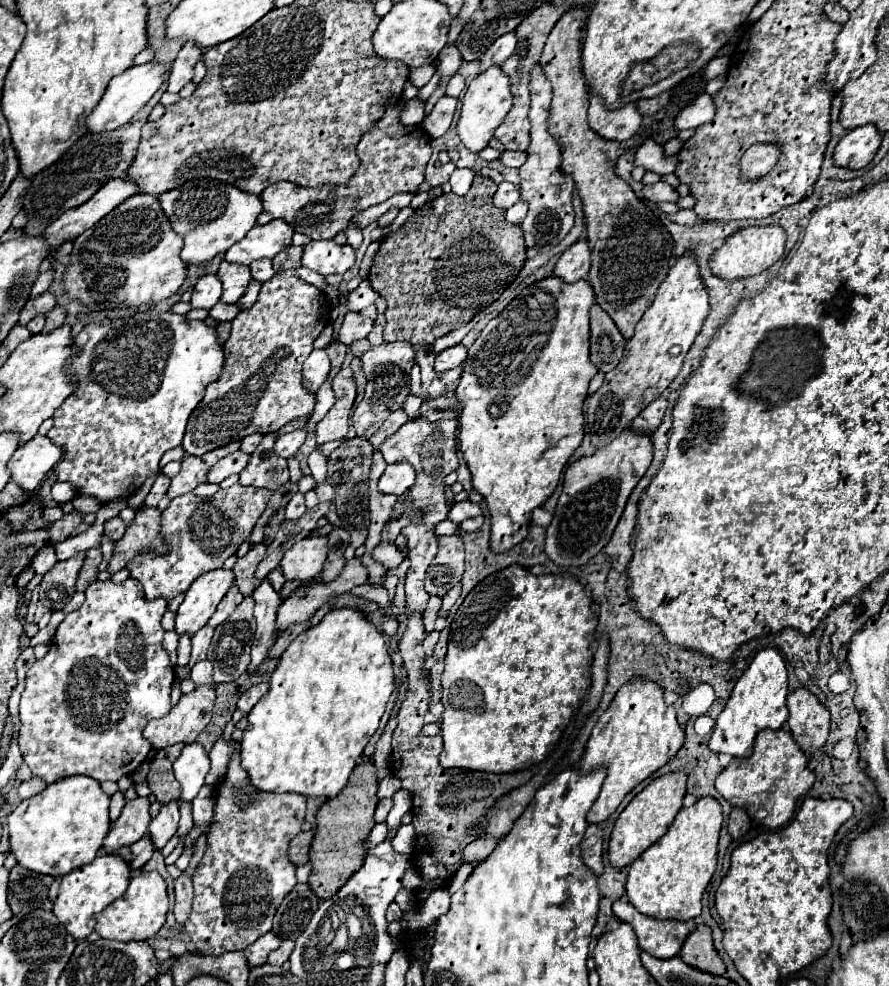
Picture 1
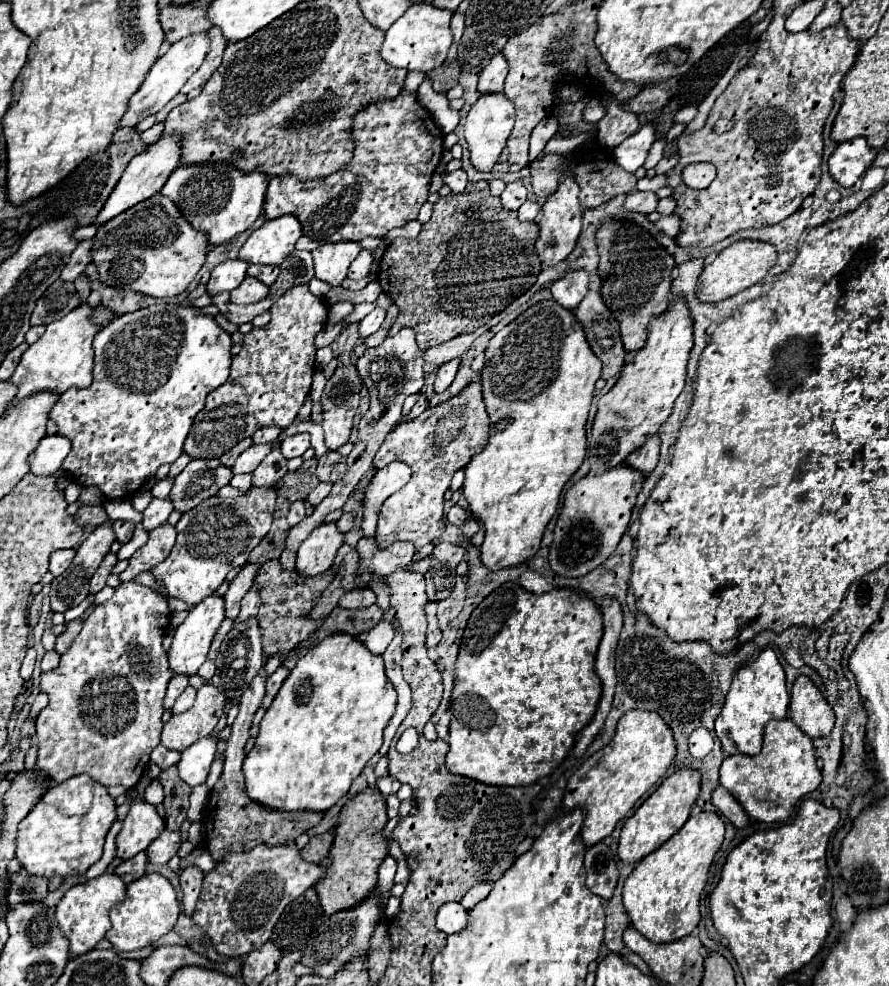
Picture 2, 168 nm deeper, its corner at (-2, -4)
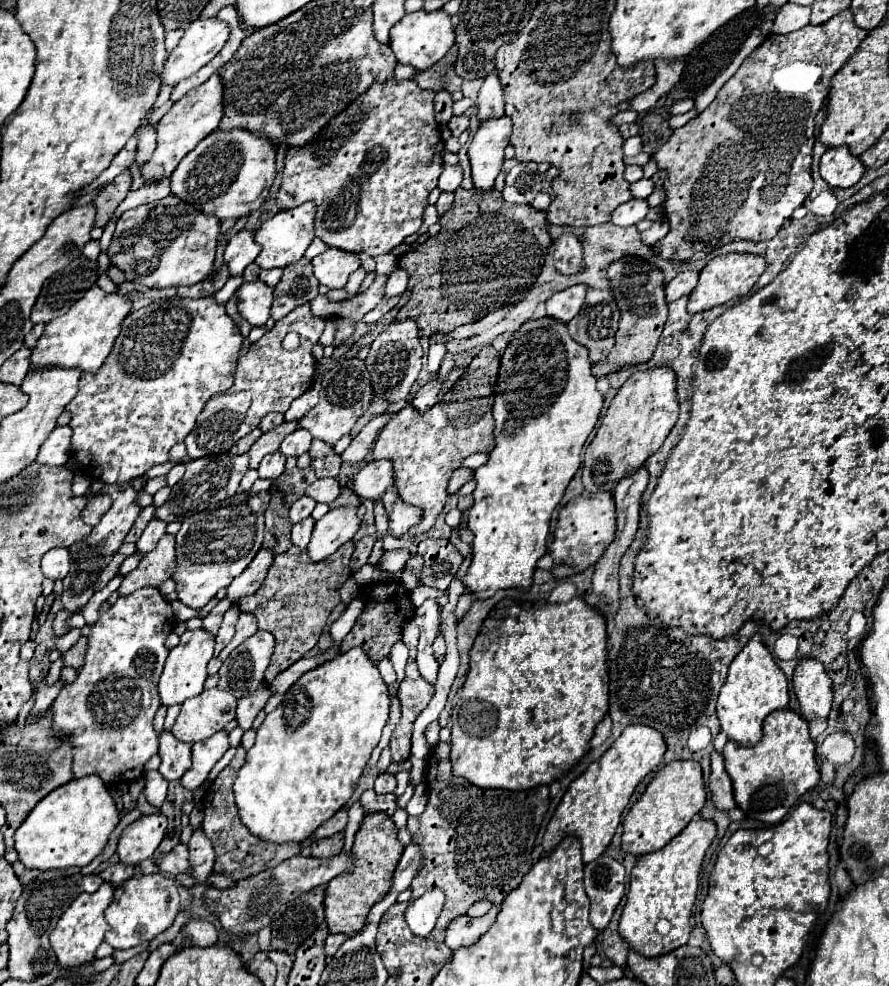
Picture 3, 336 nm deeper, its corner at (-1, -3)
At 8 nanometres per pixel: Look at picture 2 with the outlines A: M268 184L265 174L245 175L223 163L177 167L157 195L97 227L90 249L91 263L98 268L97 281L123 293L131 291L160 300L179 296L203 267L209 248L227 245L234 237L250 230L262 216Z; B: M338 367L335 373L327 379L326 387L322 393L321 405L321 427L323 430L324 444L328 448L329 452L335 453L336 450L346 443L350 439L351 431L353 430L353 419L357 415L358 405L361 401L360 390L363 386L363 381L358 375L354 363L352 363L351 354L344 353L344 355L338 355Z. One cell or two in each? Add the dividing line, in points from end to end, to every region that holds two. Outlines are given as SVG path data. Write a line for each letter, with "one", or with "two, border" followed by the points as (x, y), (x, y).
A: two, border (159, 193), (170, 199), (183, 218), (192, 227), (205, 234), (208, 248)
B: one

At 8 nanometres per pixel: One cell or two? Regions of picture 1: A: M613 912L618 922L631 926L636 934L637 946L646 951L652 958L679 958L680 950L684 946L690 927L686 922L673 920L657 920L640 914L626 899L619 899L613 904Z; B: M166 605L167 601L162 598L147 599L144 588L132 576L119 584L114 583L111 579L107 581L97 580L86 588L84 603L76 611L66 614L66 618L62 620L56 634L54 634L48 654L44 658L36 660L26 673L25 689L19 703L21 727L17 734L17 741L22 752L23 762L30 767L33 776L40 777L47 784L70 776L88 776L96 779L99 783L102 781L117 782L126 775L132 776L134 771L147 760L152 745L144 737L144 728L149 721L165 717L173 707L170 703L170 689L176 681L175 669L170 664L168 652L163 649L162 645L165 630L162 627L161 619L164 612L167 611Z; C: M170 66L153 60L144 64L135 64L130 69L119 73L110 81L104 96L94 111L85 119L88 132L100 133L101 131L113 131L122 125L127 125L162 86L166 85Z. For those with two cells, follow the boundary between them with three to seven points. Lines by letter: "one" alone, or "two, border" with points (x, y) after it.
A: one
B: one
C: one

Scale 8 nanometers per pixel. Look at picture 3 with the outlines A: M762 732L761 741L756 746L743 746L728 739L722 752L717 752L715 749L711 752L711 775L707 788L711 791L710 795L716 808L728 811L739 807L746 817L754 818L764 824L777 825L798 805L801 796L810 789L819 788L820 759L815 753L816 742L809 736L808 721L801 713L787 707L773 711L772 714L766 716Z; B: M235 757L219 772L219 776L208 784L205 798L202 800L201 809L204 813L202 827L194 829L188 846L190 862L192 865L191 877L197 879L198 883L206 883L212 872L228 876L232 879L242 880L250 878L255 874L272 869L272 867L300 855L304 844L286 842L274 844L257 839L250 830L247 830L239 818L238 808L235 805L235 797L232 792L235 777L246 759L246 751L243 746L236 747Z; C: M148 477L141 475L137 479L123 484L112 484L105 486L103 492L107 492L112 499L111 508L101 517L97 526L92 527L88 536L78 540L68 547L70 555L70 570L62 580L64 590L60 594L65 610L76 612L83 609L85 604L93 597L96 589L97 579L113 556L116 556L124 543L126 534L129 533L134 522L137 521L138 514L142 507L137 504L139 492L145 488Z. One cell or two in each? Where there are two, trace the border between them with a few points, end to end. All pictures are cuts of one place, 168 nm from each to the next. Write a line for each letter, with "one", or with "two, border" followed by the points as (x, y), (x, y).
A: two, border (722, 752), (726, 773), (731, 782), (732, 795), (737, 806)
B: two, border (202, 827), (203, 832), (213, 846), (215, 855), (214, 871)
C: one

